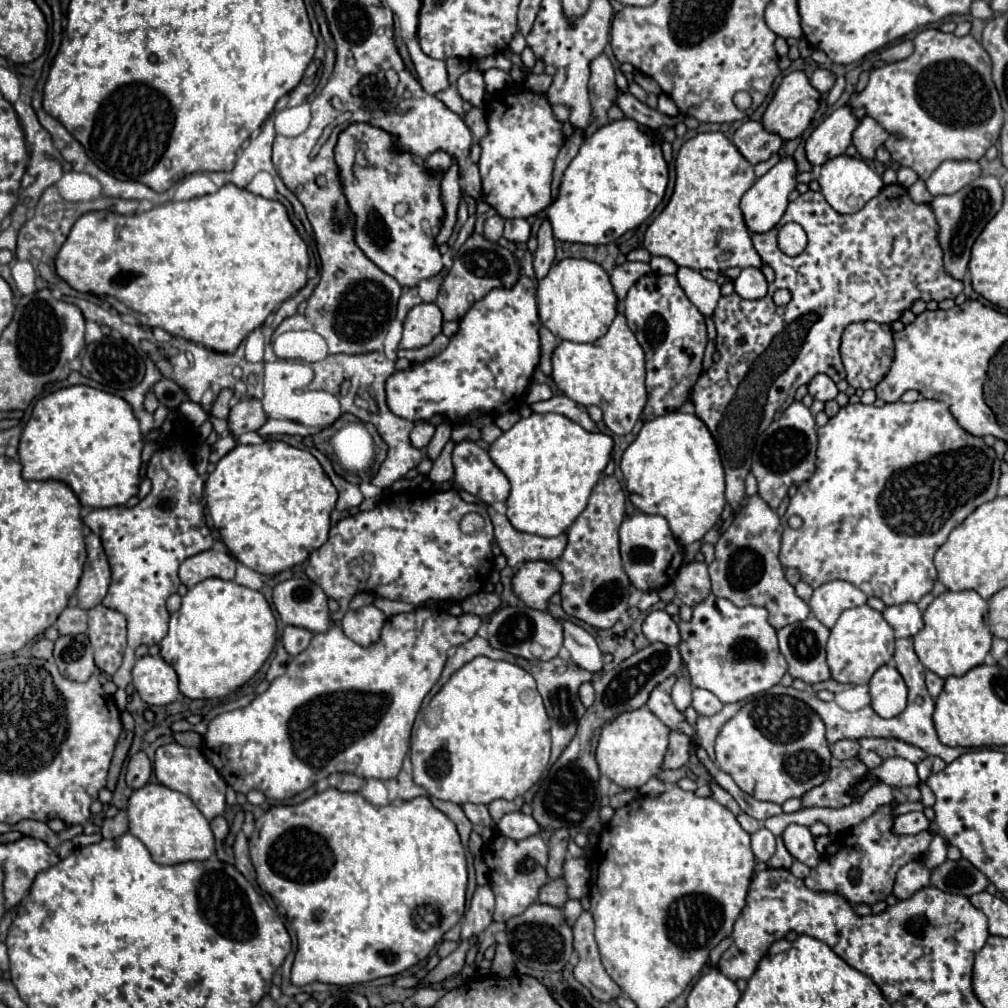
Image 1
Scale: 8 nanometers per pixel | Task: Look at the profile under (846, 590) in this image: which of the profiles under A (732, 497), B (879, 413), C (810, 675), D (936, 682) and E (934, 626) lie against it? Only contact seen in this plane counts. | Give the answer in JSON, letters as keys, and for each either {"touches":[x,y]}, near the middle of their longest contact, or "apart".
{"A":"apart","B":{"touches":[843,580]},"C":{"touches":[819,621]},"D":"apart","E":"apart"}

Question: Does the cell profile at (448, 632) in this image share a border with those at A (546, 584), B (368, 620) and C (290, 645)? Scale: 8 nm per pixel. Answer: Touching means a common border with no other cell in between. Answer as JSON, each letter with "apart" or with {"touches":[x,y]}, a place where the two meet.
{"A":"apart","B":{"touches":[362,644]},"C":{"touches":[306,648]}}

